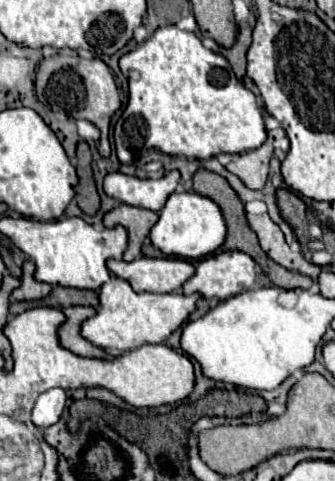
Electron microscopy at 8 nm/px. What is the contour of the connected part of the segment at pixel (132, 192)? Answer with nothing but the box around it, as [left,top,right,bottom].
[105,171,179,211]

